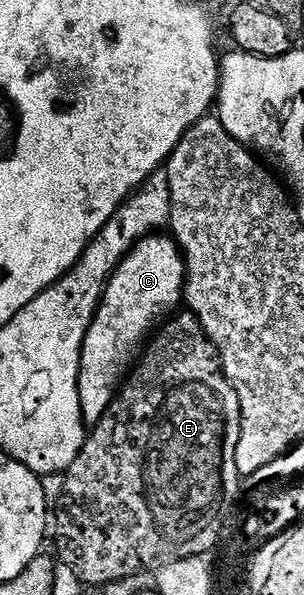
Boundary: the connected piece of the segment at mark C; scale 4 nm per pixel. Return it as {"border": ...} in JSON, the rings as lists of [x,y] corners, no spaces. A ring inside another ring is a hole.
{"border":[[[153,234],[138,241],[108,277],[104,295],[100,297],[80,351],[78,394],[80,408],[89,425],[96,425],[116,399],[122,381],[134,367],[132,351],[145,343],[146,337],[157,327],[156,320],[163,321],[179,300],[181,303],[185,283],[182,249],[168,234]]]}

